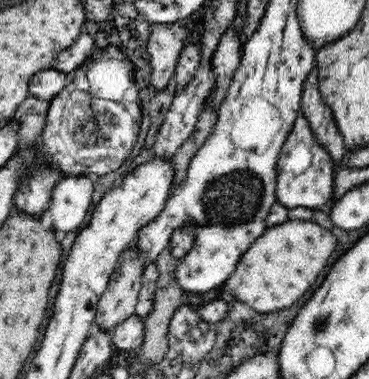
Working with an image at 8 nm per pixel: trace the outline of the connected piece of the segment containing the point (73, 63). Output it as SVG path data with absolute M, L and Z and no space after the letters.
M82 32L72 46L61 50L52 63L52 68L72 77L74 70L80 67L95 51L94 40L90 33Z

